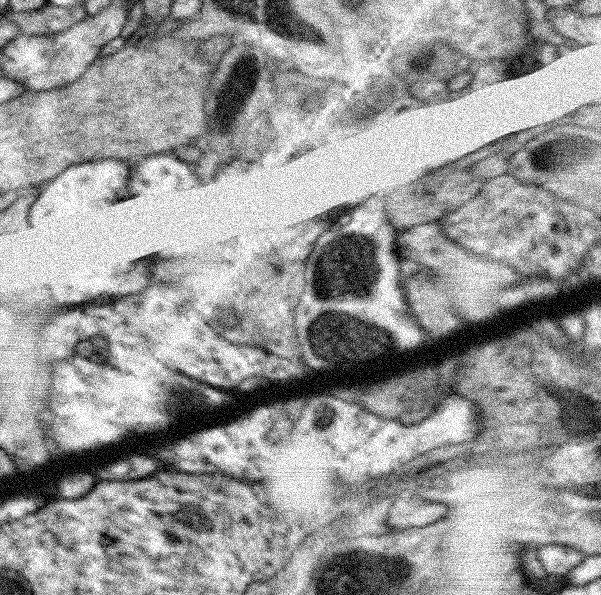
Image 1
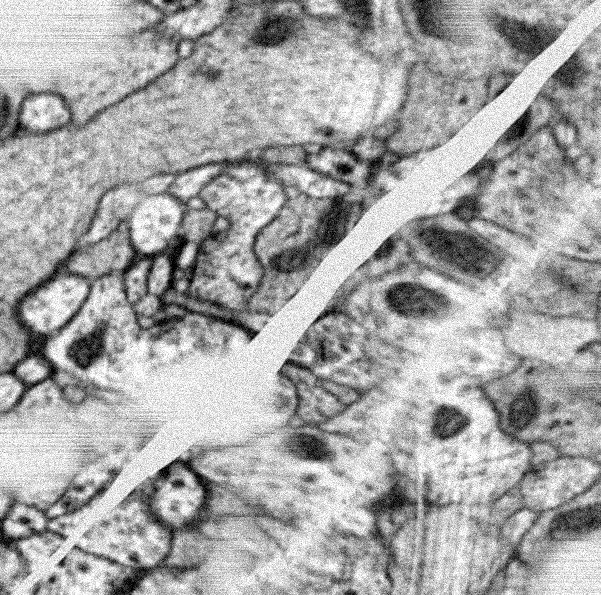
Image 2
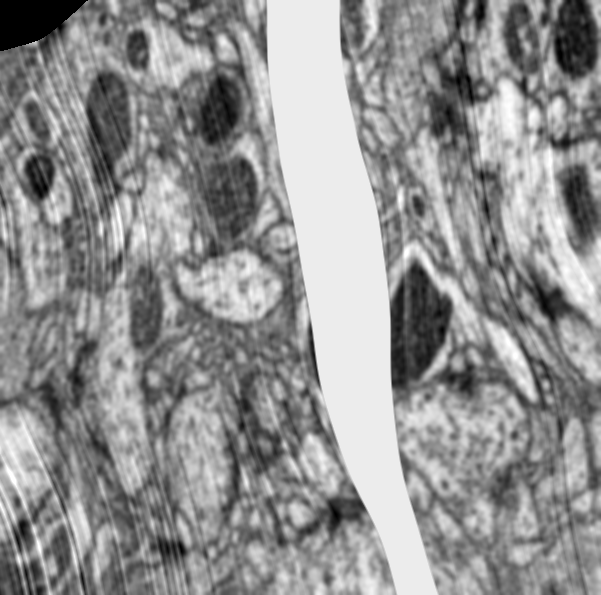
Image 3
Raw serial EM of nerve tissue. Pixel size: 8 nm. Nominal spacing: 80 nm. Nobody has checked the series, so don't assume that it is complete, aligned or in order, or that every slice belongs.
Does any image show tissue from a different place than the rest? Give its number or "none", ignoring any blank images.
3

